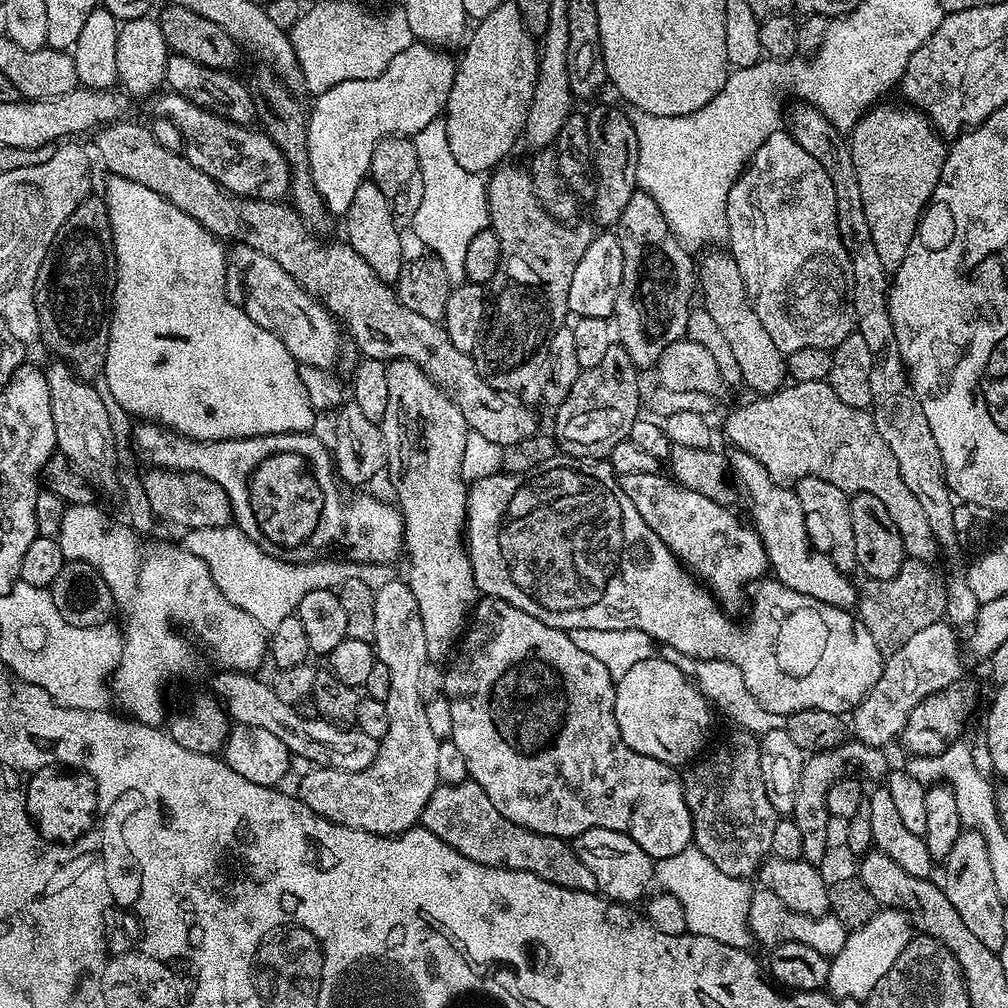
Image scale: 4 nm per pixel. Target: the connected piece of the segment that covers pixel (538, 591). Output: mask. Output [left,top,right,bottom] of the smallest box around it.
[466,458,886,718]

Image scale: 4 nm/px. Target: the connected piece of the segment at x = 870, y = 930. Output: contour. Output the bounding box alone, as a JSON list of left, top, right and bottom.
[827,907,914,1001]

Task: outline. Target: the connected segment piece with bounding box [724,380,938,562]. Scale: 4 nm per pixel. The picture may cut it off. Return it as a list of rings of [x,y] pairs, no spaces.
[[[827,380],[793,383],[778,392],[764,394],[753,400],[756,400],[753,404],[744,404],[737,412],[730,413],[724,424],[724,432],[735,451],[750,454],[750,458],[758,458],[758,462],[762,462],[762,466],[770,470],[770,478],[785,486],[795,486],[802,478],[817,476],[826,482],[834,482],[838,490],[849,494],[874,494],[874,498],[880,499],[882,506],[890,510],[890,518],[894,518],[894,526],[898,526],[898,534],[902,534],[905,557],[935,561],[938,545],[933,531],[930,530],[930,522],[918,498],[914,498],[906,482],[902,482],[898,461],[894,459],[894,454],[890,454],[890,446],[882,442],[882,434],[878,434],[878,426],[874,426],[871,411],[846,406],[846,402],[842,402],[842,398],[834,394]]]

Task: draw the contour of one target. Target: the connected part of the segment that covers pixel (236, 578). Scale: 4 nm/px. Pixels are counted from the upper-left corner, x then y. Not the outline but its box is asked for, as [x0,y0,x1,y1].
[182,526,394,629]

